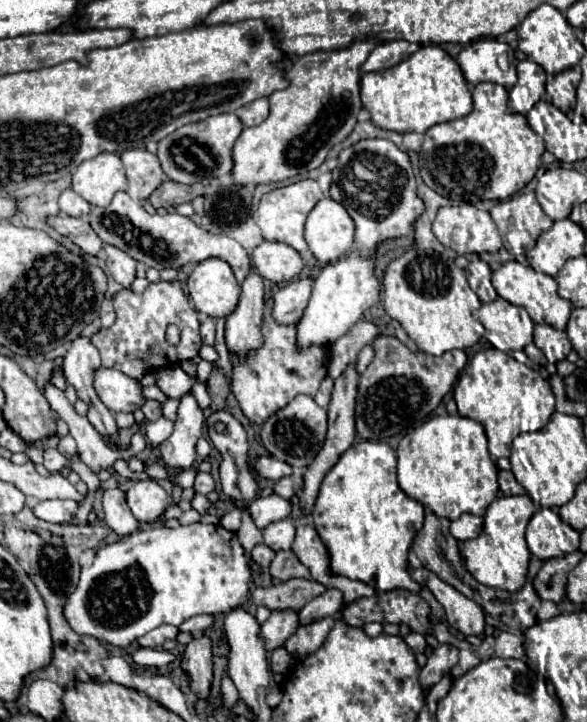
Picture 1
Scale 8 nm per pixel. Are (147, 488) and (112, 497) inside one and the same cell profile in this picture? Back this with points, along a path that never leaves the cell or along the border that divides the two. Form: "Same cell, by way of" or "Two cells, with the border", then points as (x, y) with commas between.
Two cells, with the border (126, 493), (128, 507), (130, 507), (134, 517), (143, 526)

